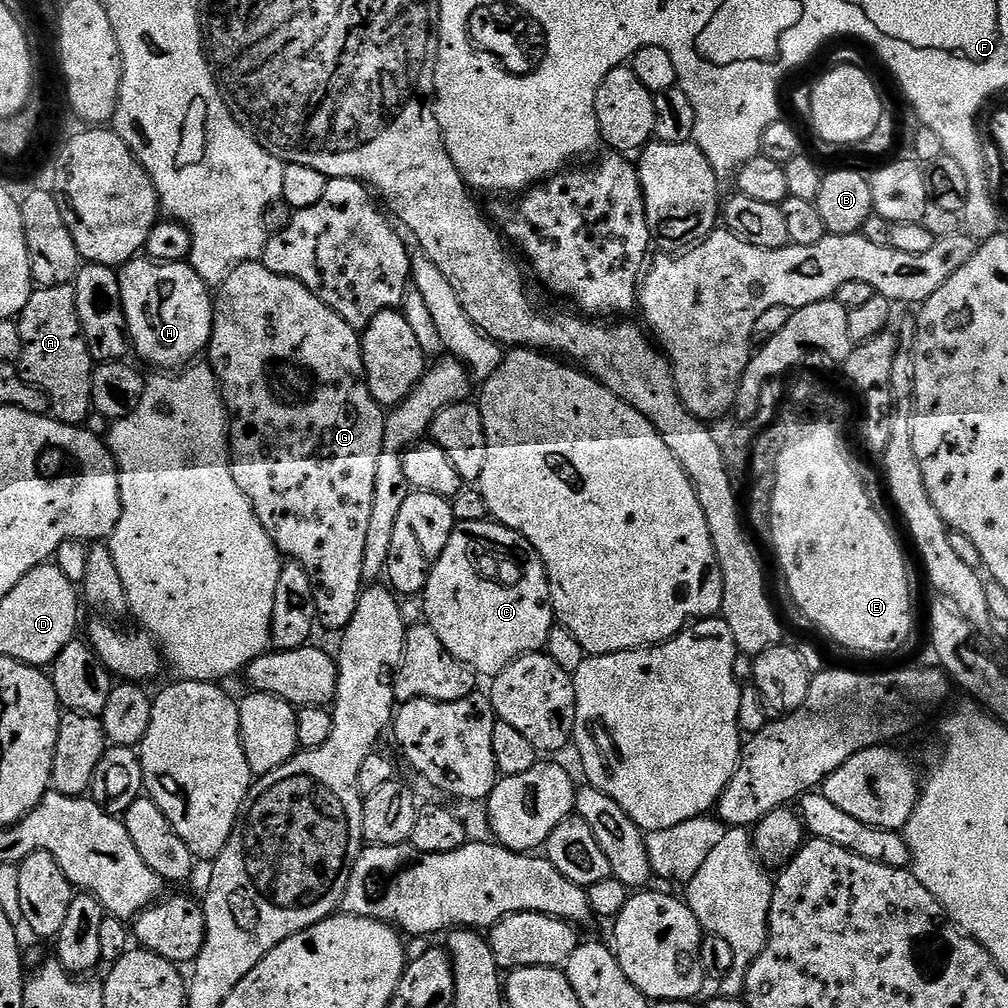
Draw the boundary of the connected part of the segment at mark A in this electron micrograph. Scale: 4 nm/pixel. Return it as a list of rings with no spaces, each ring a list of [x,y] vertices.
[[[72,284],[37,287],[20,311],[18,323],[22,334],[22,358],[18,365],[20,377],[46,393],[48,407],[55,419],[63,424],[83,425],[94,410],[94,361],[82,334],[75,287]]]

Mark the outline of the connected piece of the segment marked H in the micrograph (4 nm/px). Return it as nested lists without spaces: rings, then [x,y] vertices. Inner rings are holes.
[[[133,258],[119,269],[122,306],[128,323],[128,339],[137,352],[156,370],[180,370],[191,365],[212,340],[213,293],[210,286],[193,270],[191,263],[161,264],[159,260]]]

